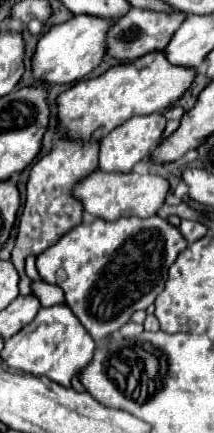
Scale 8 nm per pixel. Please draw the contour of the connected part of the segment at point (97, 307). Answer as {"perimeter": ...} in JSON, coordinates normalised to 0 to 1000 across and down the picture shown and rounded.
{"perimeter":[[[612,499],[556,503],[537,513],[444,503],[435,513],[379,513],[369,522],[350,522],[350,531],[313,536],[238,573],[220,573],[220,582],[173,587],[173,624],[210,651],[294,665],[313,707],[379,739],[379,748],[435,776],[435,785],[463,790],[491,776],[537,771],[575,748],[593,748],[631,716],[678,716],[696,702],[724,697],[734,679],[771,661],[790,614],[864,573],[874,554],[855,550],[846,531],[752,499]]]}

